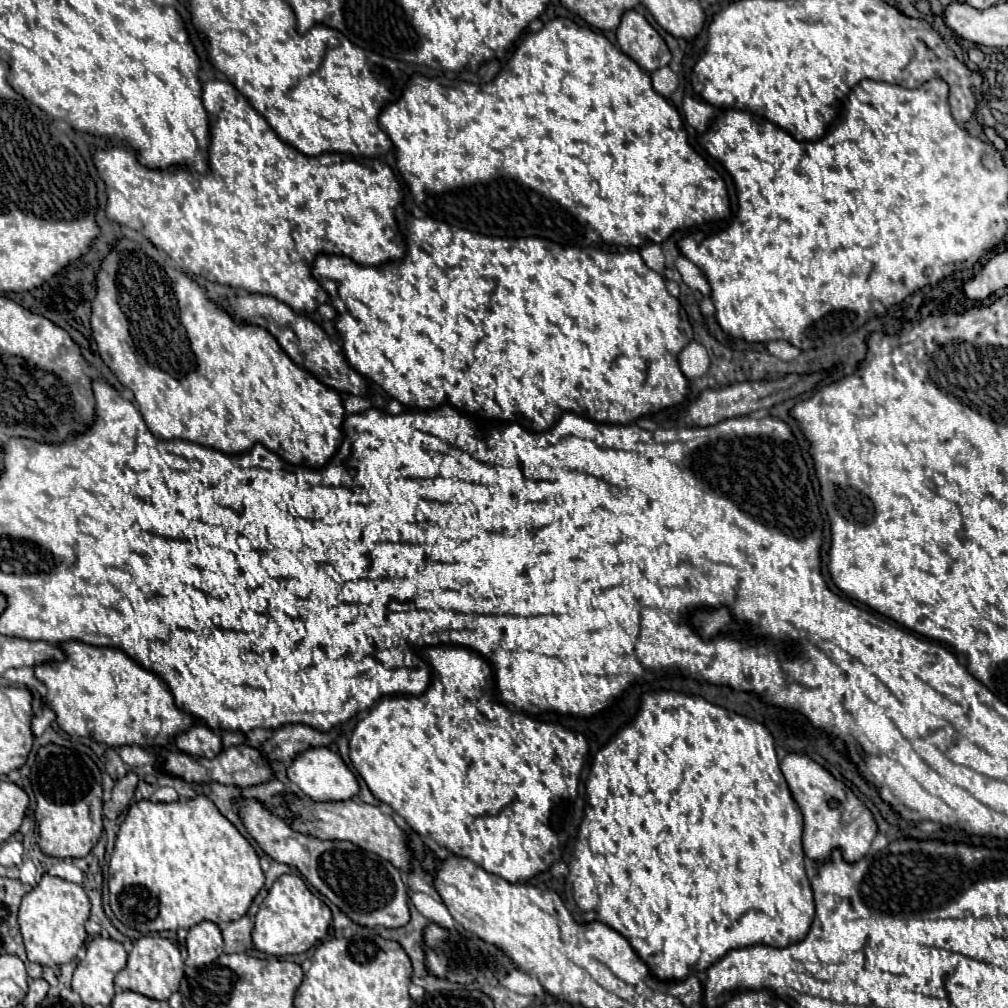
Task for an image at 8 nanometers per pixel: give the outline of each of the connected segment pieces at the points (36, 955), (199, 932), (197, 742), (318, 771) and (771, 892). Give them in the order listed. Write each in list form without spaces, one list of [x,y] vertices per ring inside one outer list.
[[[44,874],[42,880],[22,898],[18,924],[28,952],[28,960],[42,966],[62,966],[76,958],[76,952],[86,940],[84,924],[90,916],[90,900],[82,886]]]
[[[200,922],[194,928],[188,930],[186,936],[186,948],[188,948],[188,966],[204,966],[214,962],[220,954],[224,954],[224,942],[220,928],[214,922]]]
[[[196,724],[186,734],[180,734],[176,738],[176,746],[186,754],[204,758],[214,758],[224,748],[222,738],[216,732],[212,732],[206,724]]]
[[[310,748],[298,754],[288,768],[288,778],[314,802],[344,802],[346,798],[354,798],[360,792],[356,776],[344,764],[340,754],[332,752],[330,748]]]
[[[652,692],[652,694],[646,694],[642,698],[642,708],[638,712],[638,716],[634,718],[632,724],[628,724],[626,728],[622,728],[608,746],[604,746],[596,756],[594,756],[594,762],[592,762],[592,770],[590,770],[590,776],[586,780],[586,792],[588,792],[588,808],[586,808],[586,816],[584,816],[584,822],[580,826],[580,836],[578,836],[578,842],[574,846],[574,856],[572,856],[572,862],[570,862],[570,874],[566,876],[566,898],[568,898],[568,908],[574,916],[576,922],[602,922],[610,928],[614,928],[618,934],[622,934],[630,946],[634,948],[634,952],[638,954],[638,958],[648,966],[650,970],[650,976],[660,980],[660,982],[680,982],[680,980],[686,980],[690,974],[698,974],[698,972],[704,972],[708,970],[714,962],[718,962],[726,952],[730,950],[736,950],[736,948],[746,948],[746,946],[756,946],[756,944],[768,944],[768,946],[776,946],[776,948],[782,948],[782,946],[790,946],[794,942],[800,942],[806,938],[806,934],[810,932],[810,926],[812,926],[812,918],[814,918],[814,898],[812,898],[812,888],[810,888],[810,880],[806,876],[806,870],[804,870],[804,850],[802,850],[802,834],[804,834],[804,818],[802,818],[802,812],[798,810],[798,804],[796,800],[792,798],[790,794],[790,788],[786,786],[786,780],[784,780],[784,774],[780,772],[780,764],[778,764],[778,758],[776,758],[776,750],[774,750],[774,738],[772,734],[766,730],[766,726],[746,718],[746,716],[740,716],[736,712],[730,712],[726,708],[720,708],[720,706],[714,706],[710,702],[706,702],[704,698],[700,696],[686,696],[686,694],[680,694],[680,692]]]

